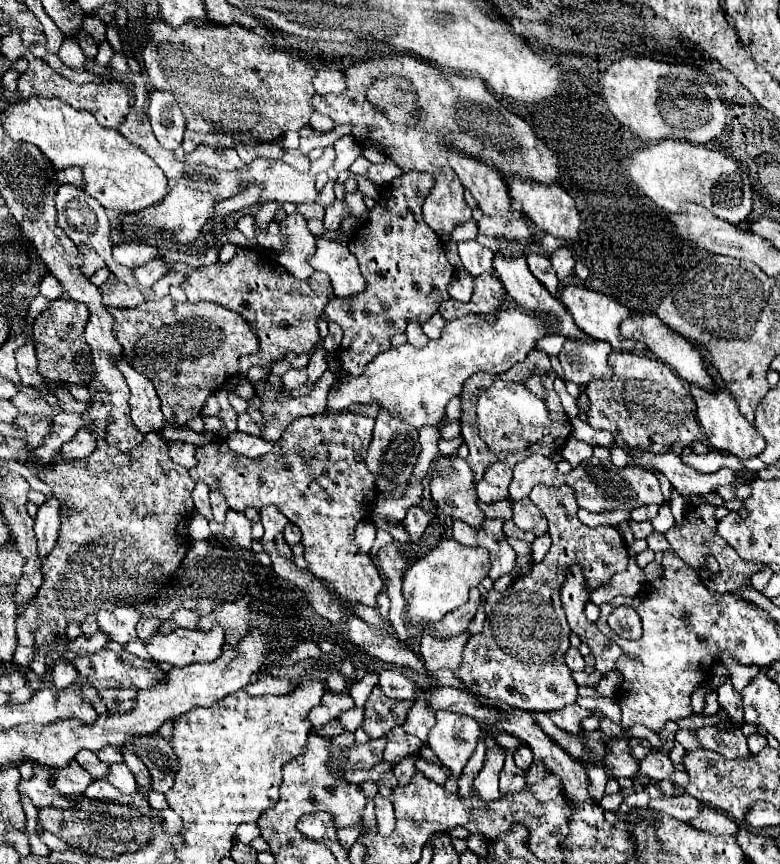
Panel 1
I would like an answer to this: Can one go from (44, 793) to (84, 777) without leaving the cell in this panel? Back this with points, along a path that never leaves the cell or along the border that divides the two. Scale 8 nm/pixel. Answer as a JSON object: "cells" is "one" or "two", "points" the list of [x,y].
{"cells":"two","points":[[52,770],[51,781],[52,786],[55,788],[56,794],[64,795],[66,798],[71,799]]}

